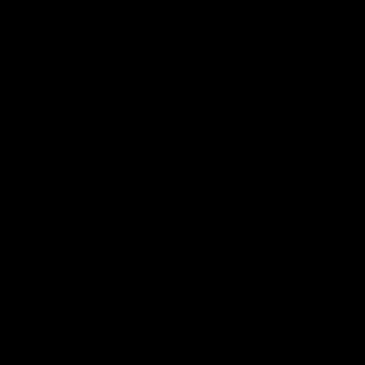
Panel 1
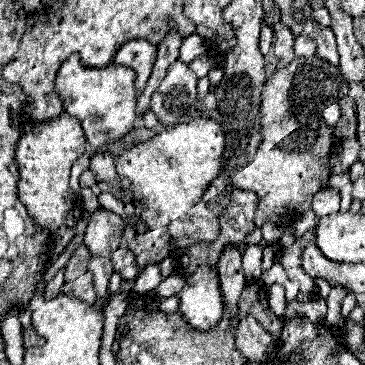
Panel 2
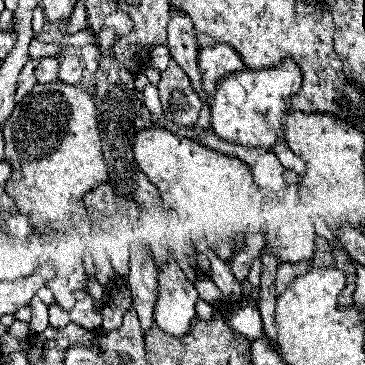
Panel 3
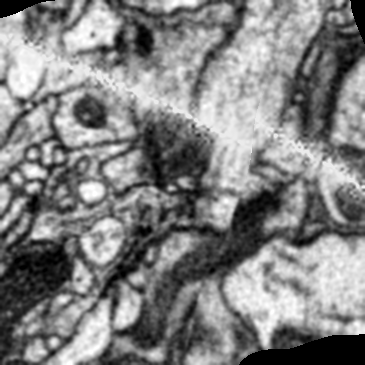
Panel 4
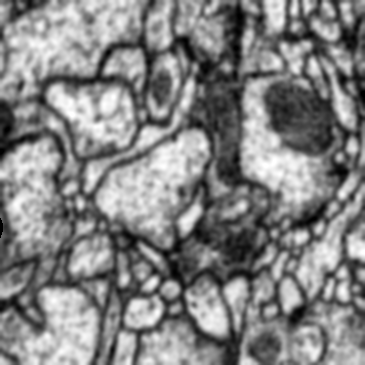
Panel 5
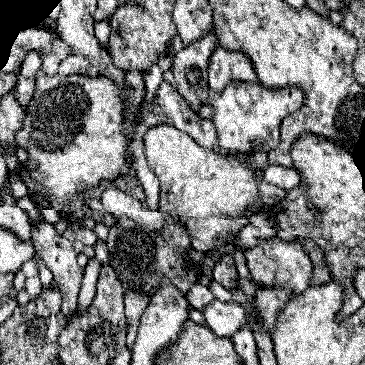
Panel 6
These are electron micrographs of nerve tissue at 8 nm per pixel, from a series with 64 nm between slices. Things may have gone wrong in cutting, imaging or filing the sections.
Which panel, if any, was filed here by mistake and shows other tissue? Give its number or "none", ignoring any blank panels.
4

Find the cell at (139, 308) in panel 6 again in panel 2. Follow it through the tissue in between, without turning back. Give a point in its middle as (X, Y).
(229, 272)

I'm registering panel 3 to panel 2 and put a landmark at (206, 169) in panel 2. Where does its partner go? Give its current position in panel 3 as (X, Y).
(154, 173)

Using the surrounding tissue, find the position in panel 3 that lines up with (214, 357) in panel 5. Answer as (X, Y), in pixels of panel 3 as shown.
(174, 362)

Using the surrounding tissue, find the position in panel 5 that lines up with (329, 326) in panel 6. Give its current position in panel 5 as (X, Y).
(41, 321)

